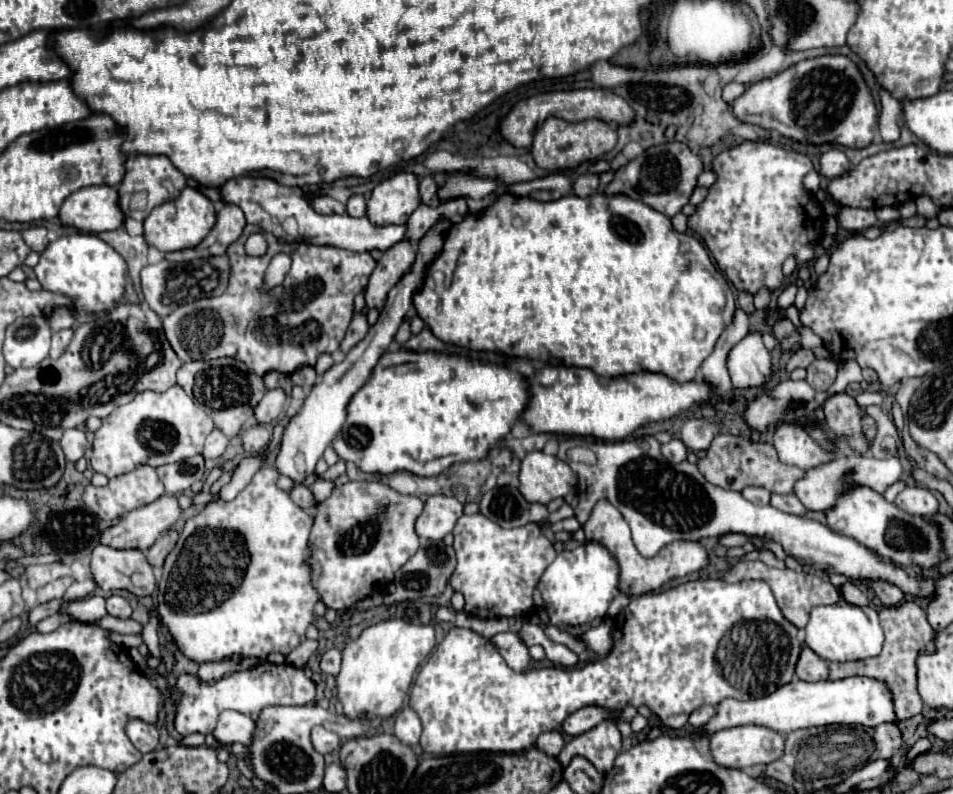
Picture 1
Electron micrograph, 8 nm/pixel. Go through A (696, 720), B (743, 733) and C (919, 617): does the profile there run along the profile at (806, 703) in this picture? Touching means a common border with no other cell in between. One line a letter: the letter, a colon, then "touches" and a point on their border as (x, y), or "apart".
A: touches (710, 719)
B: touches (750, 724)
C: touches (875, 679)

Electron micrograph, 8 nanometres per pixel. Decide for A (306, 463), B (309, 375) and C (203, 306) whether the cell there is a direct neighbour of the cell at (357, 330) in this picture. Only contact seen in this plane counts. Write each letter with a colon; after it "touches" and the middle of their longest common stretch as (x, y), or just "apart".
A: touches (358, 341)
B: apart
C: touches (345, 332)

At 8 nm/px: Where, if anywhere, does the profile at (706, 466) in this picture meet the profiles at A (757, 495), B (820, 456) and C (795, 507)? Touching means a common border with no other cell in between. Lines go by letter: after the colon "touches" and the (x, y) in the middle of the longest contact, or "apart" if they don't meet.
A: touches (758, 486)
B: touches (786, 463)
C: touches (781, 493)

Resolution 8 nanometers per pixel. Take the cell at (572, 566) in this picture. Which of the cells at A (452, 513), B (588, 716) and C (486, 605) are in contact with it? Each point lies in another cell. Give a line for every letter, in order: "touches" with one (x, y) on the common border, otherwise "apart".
A: apart
B: apart
C: touches (545, 568)

